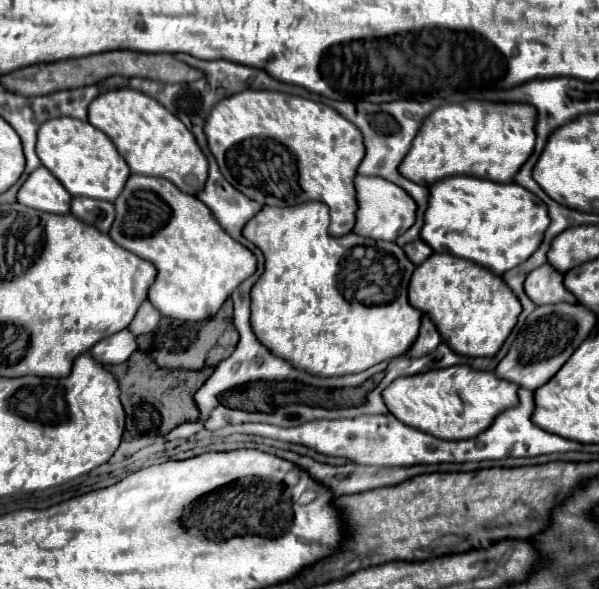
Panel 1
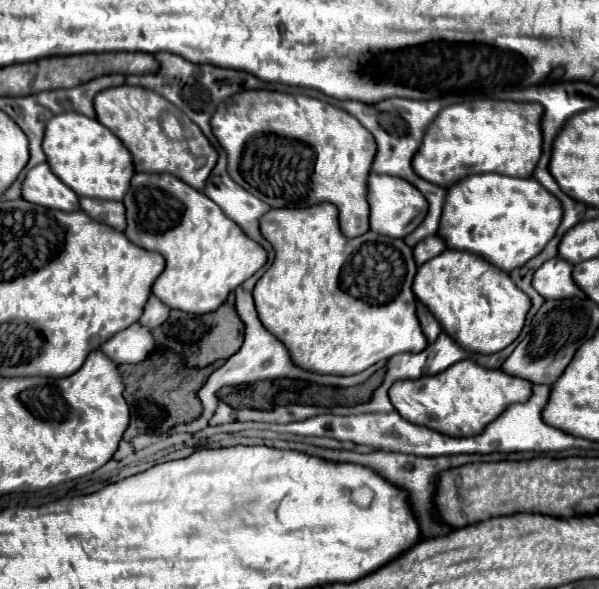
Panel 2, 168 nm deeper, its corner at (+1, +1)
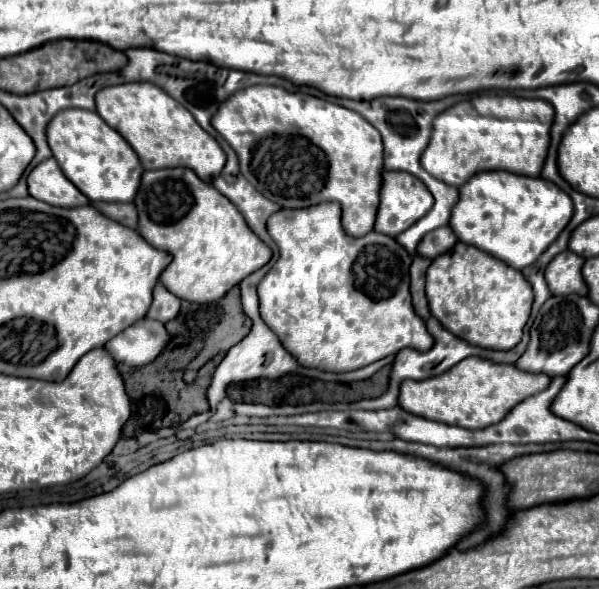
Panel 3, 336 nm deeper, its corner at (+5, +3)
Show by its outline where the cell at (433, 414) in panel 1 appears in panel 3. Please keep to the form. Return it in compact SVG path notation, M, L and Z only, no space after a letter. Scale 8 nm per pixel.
M469 357L437 377L401 383L399 407L413 415L445 425L459 425L463 429L485 429L493 423L499 423L511 411L511 407L515 407L515 403L541 393L547 385L547 375L529 375L527 371L517 371L513 365Z

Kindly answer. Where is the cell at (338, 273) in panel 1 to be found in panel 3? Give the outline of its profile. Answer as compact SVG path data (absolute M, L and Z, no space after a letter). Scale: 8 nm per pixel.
M321 203L305 209L279 209L269 217L267 231L279 247L279 259L257 285L259 313L299 365L341 373L395 355L403 347L429 351L433 337L427 333L425 321L411 305L411 255L393 237L375 231L363 237L345 235L339 203Z

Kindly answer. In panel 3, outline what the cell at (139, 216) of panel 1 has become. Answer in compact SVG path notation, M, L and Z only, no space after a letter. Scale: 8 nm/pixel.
M157 169L145 171L141 175L141 185L135 195L135 207L139 213L137 231L149 241L155 249L167 251L173 255L173 261L161 273L159 281L169 289L175 297L189 303L213 303L219 301L231 287L239 285L247 275L261 269L271 259L271 249L249 231L241 213L229 203L213 185L197 179L197 175L189 169Z

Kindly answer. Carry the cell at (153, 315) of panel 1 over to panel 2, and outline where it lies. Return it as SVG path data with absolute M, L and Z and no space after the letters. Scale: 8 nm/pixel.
M151 295L149 301L147 301L147 307L145 307L145 313L139 319L139 323L145 325L145 327L149 327L149 329L155 329L155 327L159 327L159 325L163 325L167 321L169 311L171 309L165 307L165 303L161 299L157 299L155 295Z

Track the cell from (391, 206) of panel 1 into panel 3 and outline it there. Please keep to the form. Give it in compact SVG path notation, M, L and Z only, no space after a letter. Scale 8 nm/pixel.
M385 171L379 195L381 195L381 203L375 219L375 231L389 237L397 237L399 233L403 233L433 207L433 197L427 191L427 187L417 177L405 171Z

